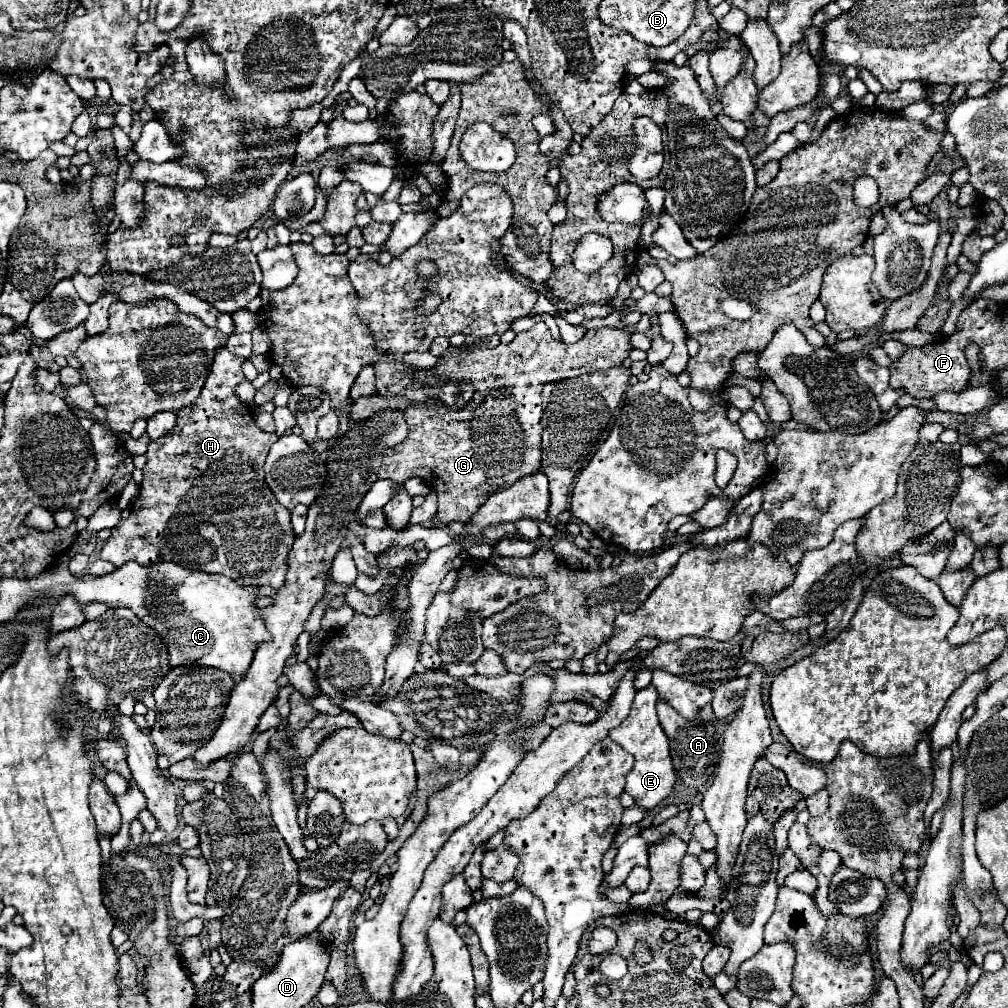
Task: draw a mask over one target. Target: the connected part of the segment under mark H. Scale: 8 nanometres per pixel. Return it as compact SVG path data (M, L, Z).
M217 347L201 395L195 403L177 413L177 423L171 433L149 443L139 495L129 505L129 517L111 529L111 537L99 553L103 561L111 561L115 567L127 561L137 561L141 565L175 561L187 569L227 575L241 585L281 587L295 533L291 529L289 511L275 499L263 477L263 461L277 441L277 435L257 429L253 411L235 395L235 387L245 379L243 361L243 357L231 353L227 347Z

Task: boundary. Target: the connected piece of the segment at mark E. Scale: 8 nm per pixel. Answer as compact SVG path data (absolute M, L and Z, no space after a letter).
M647 685L645 689L639 689L631 707L631 713L627 719L613 731L609 731L609 739L619 743L625 751L629 751L635 757L635 767L627 773L627 785L625 791L635 797L635 803L643 809L653 809L657 803L661 803L675 785L675 773L671 765L669 755L669 741L657 721L655 703L659 695L653 685Z

